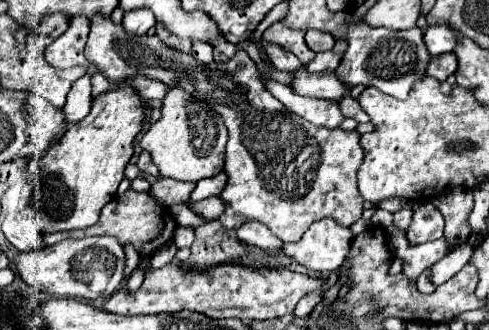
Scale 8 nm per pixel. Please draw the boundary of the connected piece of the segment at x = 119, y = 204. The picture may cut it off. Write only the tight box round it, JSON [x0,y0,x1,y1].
[44,189,176,257]

